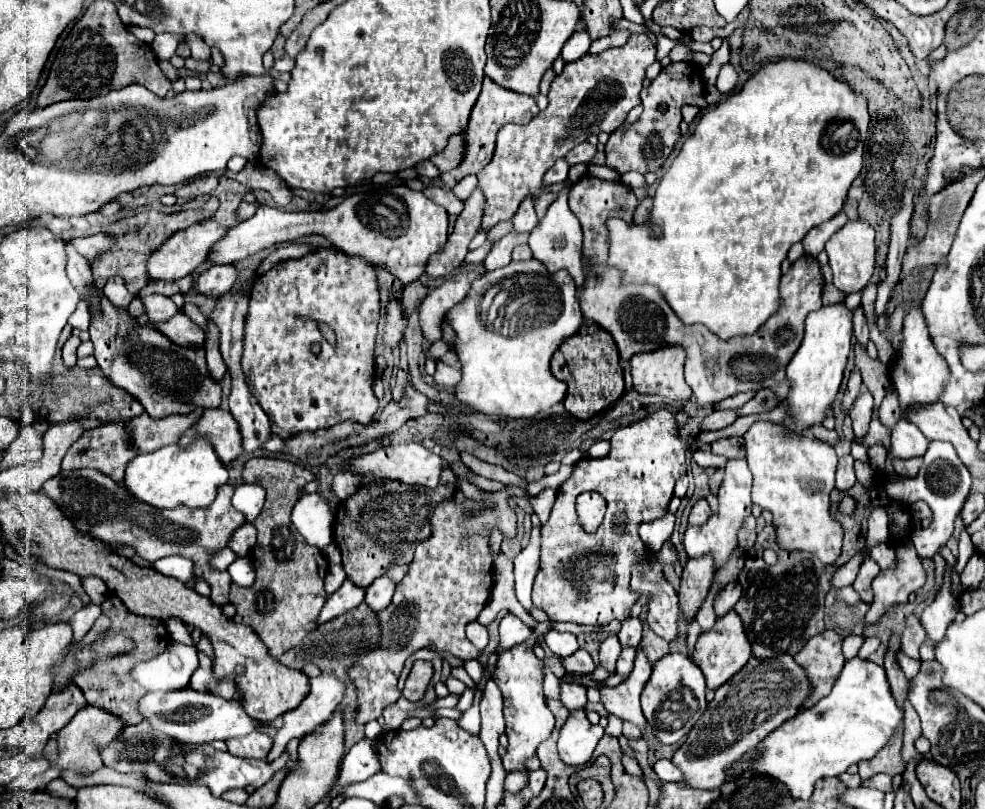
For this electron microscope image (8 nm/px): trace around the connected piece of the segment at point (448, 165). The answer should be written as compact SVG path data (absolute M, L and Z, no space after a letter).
M452 135L448 141L448 147L444 151L440 151L438 155L432 157L432 163L444 173L450 171L454 167L458 167L464 159L464 151L466 151L466 143L462 135Z

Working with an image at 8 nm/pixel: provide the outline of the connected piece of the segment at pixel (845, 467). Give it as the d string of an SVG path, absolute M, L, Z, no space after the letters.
M846 455L838 461L838 471L836 471L836 489L848 491L856 483L854 477L854 459L852 455Z

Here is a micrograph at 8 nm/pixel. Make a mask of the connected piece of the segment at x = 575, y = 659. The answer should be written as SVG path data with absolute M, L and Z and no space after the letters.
M578 649L576 653L564 657L562 665L564 665L566 673L576 673L576 675L590 675L596 669L590 653L584 649Z

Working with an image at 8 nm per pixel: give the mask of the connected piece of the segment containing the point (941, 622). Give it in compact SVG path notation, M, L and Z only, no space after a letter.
M948 565L942 591L936 595L934 603L928 609L924 609L924 613L920 617L920 623L922 623L928 639L936 641L936 643L944 641L946 629L948 629L948 625L952 623L952 619L956 615L958 601L950 593L950 573L952 573L952 567Z

